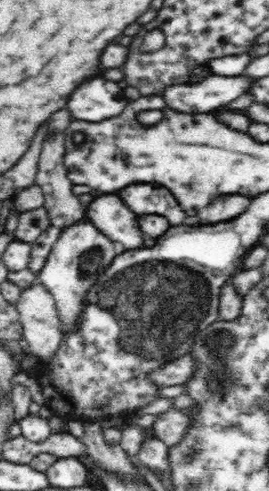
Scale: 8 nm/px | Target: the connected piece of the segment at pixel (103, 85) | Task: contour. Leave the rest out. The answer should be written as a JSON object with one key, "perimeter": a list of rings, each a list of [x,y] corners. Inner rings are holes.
{"perimeter":[[[94,78],[72,92],[68,100],[68,110],[76,120],[94,122],[94,120],[106,120],[106,116],[118,116],[118,112],[122,112],[126,104],[128,100],[118,84]]]}

